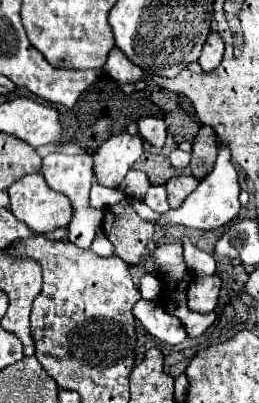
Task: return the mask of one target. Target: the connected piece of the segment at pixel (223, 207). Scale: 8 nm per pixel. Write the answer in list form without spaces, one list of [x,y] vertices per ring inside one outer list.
[[[219,143],[219,153],[217,153],[217,163],[215,163],[215,173],[209,173],[201,183],[199,187],[185,199],[185,203],[179,207],[179,209],[171,209],[167,213],[157,213],[153,211],[151,207],[147,207],[143,201],[137,201],[137,199],[131,199],[129,197],[129,203],[131,207],[147,221],[163,227],[163,229],[169,229],[169,227],[175,227],[175,225],[183,225],[183,227],[189,227],[189,229],[203,229],[203,231],[209,231],[209,229],[217,229],[221,225],[227,225],[229,221],[233,221],[241,209],[239,205],[239,177],[237,177],[237,169],[233,165],[233,157],[231,157],[231,149],[227,143]]]

